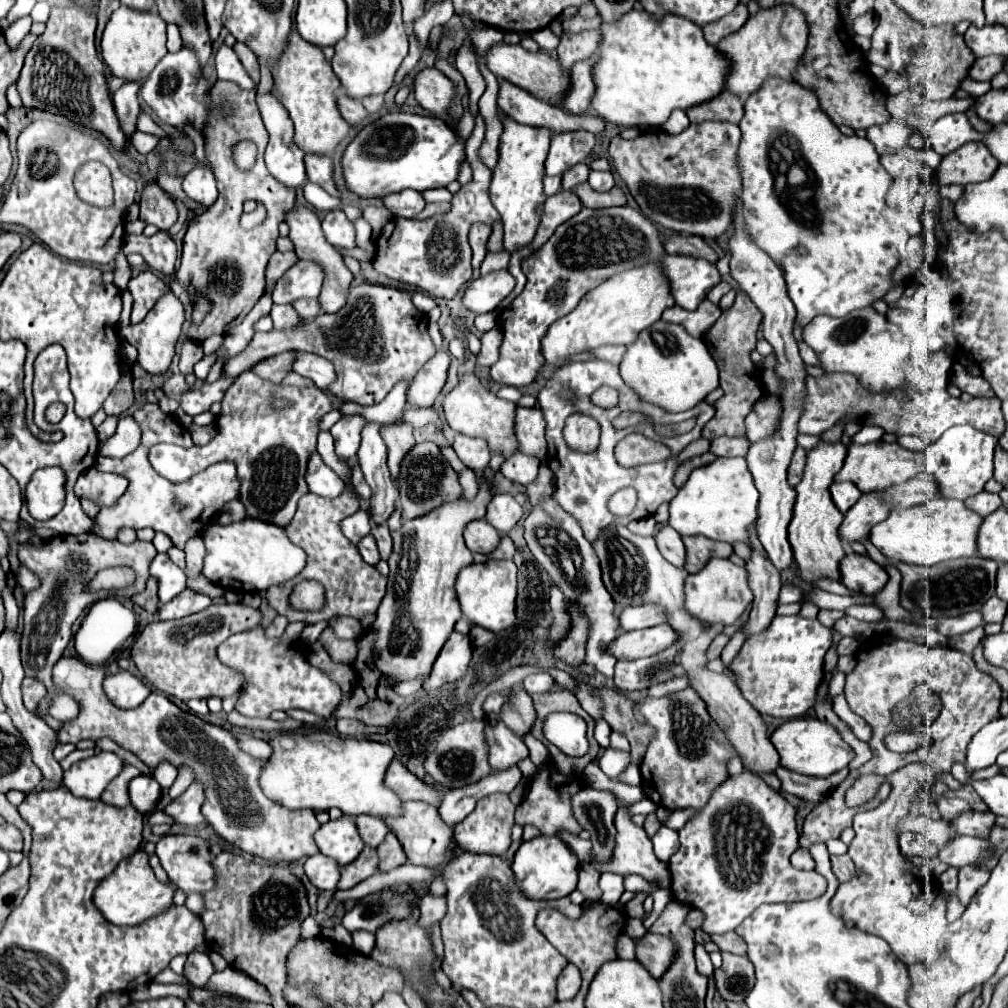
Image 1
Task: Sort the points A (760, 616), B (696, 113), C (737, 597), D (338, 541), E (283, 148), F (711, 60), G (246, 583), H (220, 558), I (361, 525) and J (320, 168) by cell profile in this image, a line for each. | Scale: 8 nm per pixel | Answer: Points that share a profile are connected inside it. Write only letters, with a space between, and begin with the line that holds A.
A
B
C
D
E
F
G H
I
J

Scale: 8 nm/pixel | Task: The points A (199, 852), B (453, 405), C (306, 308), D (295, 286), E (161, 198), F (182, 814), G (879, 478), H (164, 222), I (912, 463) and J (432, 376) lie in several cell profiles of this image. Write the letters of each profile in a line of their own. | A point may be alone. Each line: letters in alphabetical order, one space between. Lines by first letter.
A
B
C
D
E H
F
G I
J

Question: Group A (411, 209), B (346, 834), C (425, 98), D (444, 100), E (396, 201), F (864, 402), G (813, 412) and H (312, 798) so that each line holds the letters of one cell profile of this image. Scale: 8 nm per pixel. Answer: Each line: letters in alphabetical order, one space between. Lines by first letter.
A E
B
C D
F G
H

